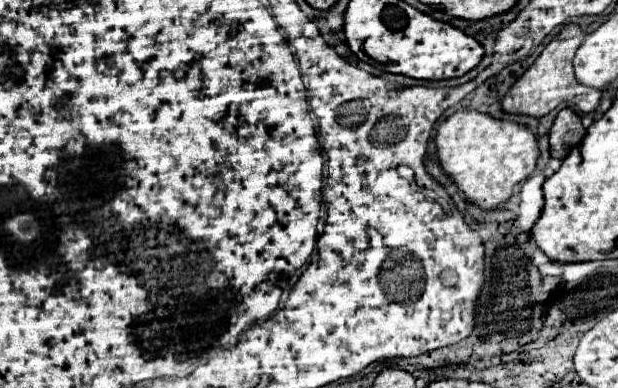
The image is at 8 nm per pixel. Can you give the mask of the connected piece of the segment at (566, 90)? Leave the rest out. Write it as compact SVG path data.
M569 24L565 26L557 38L553 38L543 52L539 54L539 58L525 70L525 74L511 86L511 90L505 94L501 106L505 112L511 114L529 114L535 118L541 118L545 114L549 114L555 106L559 106L561 102L573 102L579 106L581 112L593 112L599 106L601 100L601 92L591 88L591 86L583 86L577 82L575 74L573 74L573 64L571 58L575 54L575 50L583 44L585 32L577 26L577 24Z

